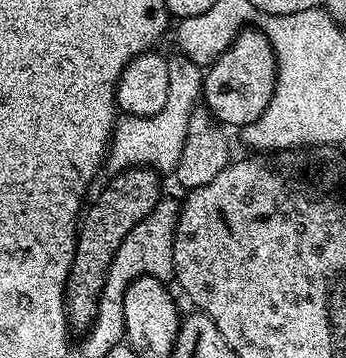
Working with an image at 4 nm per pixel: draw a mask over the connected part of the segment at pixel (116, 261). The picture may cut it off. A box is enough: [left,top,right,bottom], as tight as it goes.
[98,197,180,309]

